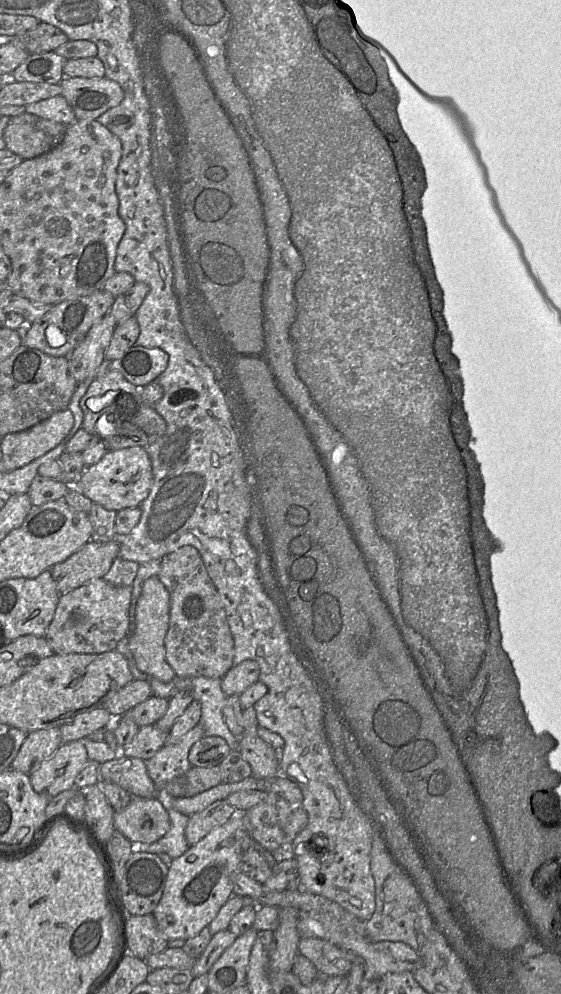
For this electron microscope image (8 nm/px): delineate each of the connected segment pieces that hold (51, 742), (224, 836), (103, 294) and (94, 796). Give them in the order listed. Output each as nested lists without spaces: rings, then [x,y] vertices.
[[[59,727],[32,731],[27,734],[11,768],[29,775],[33,767],[50,758],[61,745]]]
[[[237,811],[223,825],[214,828],[180,857],[172,859],[161,899],[153,911],[158,928],[167,940],[188,940],[198,935],[234,895],[233,876],[242,868],[243,839],[248,834],[245,813]]]
[[[105,289],[92,295],[65,300],[53,306],[40,320],[28,325],[24,345],[54,357],[69,357],[88,331],[110,314],[115,297]]]
[[[98,784],[80,789],[85,798],[85,820],[93,834],[108,849],[107,841],[115,832],[114,813]]]

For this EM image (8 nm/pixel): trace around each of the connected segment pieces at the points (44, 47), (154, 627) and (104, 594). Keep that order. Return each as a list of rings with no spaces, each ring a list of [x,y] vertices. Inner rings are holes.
[[[41,22],[29,31],[1,40],[17,41],[29,54],[40,54],[55,51],[69,41],[69,38],[57,27]]]
[[[157,576],[150,577],[143,584],[141,595],[137,601],[135,622],[128,638],[128,647],[139,671],[165,683],[176,677],[174,670],[167,663],[165,655],[165,637],[169,628],[169,618],[169,593]]]
[[[98,578],[60,595],[59,602],[44,639],[54,651],[54,654],[102,654],[116,650],[123,639],[130,633],[130,602],[132,588],[119,587],[108,583],[104,578]]]

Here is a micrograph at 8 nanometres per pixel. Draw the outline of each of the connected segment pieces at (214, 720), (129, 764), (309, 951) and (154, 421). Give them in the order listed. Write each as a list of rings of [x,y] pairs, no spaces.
[[[195,677],[175,679],[172,697],[184,689],[191,689],[193,700],[201,705],[200,725],[204,736],[223,738],[231,751],[237,750],[237,742],[223,717],[226,696],[221,689],[222,678]]]
[[[118,755],[99,765],[100,781],[113,782],[134,798],[152,798],[156,795],[154,782],[148,775],[145,761],[140,758]]]
[[[320,938],[301,939],[298,953],[313,963],[319,975],[327,977],[347,975],[353,960],[358,957],[355,953],[346,952],[337,945]]]
[[[110,368],[102,369],[95,376],[86,393],[81,398],[80,406],[83,411],[82,427],[96,440],[103,441],[107,450],[120,450],[135,446],[148,447],[166,432],[165,420],[155,411],[155,409],[143,402],[139,388],[128,382],[123,375]]]

